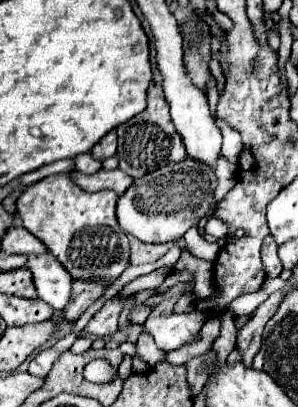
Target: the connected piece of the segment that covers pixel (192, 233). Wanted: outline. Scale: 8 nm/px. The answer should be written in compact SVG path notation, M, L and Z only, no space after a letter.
M197 226L190 228L184 235L185 247L189 248L195 256L203 258L203 260L209 260L213 262L217 258L217 252L219 252L219 246L217 243L210 243L203 239L202 237L196 236Z

